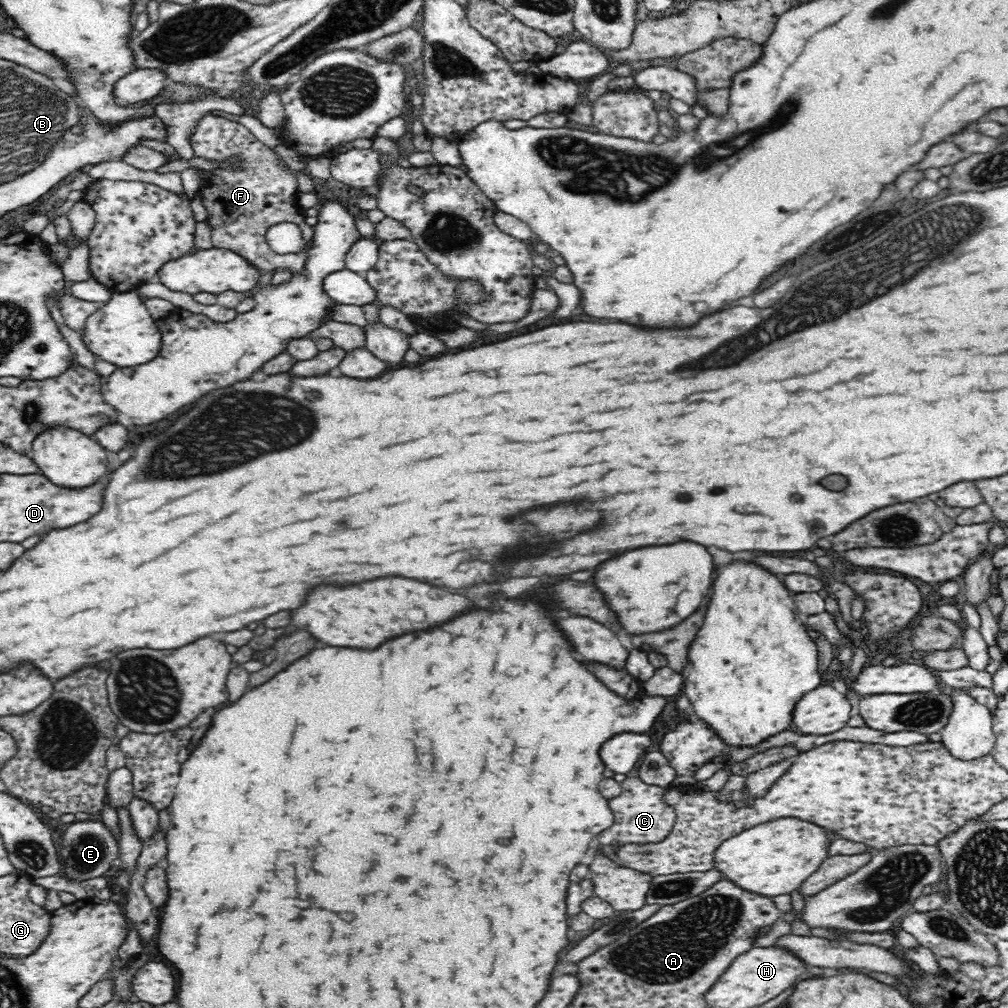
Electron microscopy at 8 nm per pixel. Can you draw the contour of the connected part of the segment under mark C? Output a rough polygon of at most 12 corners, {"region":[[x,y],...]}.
{"region":[[638,777],[609,800],[612,826],[598,842],[660,842],[674,826],[664,787]]}

